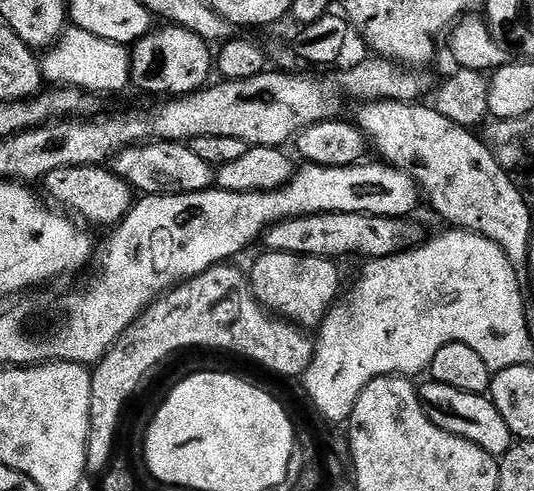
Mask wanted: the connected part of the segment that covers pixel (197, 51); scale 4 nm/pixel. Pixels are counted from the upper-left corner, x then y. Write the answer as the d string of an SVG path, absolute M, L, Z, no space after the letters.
M155 26L141 39L130 45L131 54L131 84L139 87L143 92L152 92L155 98L174 98L177 96L189 96L193 92L208 87L213 76L213 52L208 41L202 40L197 34L193 34L184 28L174 26Z

